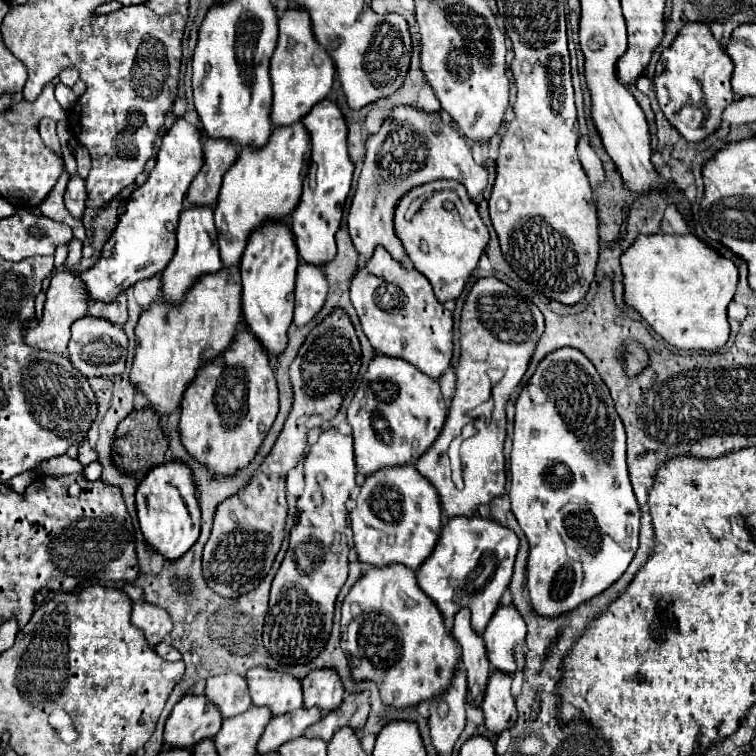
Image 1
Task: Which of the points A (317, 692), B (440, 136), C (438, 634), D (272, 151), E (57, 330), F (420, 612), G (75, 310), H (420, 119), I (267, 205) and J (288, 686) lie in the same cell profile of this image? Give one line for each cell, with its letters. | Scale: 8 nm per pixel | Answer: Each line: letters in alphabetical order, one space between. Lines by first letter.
A
B H
C F
D I
E G
J

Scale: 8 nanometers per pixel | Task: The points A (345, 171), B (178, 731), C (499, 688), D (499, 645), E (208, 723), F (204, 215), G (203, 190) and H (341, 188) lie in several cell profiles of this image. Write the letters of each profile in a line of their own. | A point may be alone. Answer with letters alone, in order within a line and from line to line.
A H
B E
C
D
F
G

